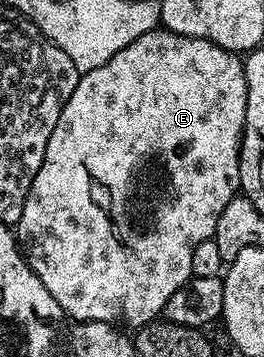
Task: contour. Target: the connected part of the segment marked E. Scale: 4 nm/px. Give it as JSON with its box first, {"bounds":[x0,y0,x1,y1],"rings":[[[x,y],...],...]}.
{"bounds":[17,30,247,330],"rings":[[[166,30],[141,34],[141,38],[117,50],[107,62],[97,66],[97,70],[89,70],[80,75],[73,94],[63,104],[57,126],[53,126],[53,134],[49,134],[41,170],[37,170],[33,186],[29,186],[29,194],[25,198],[25,206],[17,225],[17,243],[24,260],[31,267],[31,272],[41,280],[45,290],[53,294],[57,306],[61,306],[61,310],[70,319],[112,326],[128,324],[131,330],[138,330],[144,324],[152,323],[162,313],[169,298],[173,298],[179,287],[191,279],[193,250],[197,250],[201,242],[214,237],[221,210],[239,188],[239,145],[246,101],[247,83],[243,74],[243,60],[236,53],[227,52],[208,40],[178,36]]]}

